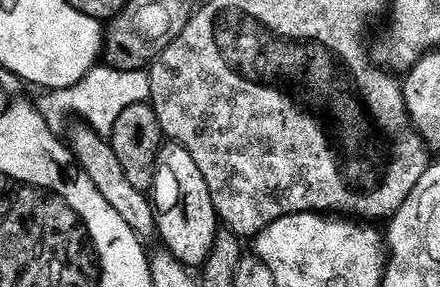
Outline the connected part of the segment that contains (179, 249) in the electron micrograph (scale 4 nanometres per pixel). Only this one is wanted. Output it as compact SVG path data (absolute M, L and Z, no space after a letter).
M174 142L160 143L149 199L153 209L153 228L163 239L160 240L162 247L172 252L184 266L202 265L215 241L217 217L209 198L209 186L205 186L205 178L201 178L201 170L197 170L197 162L193 162L185 146Z

